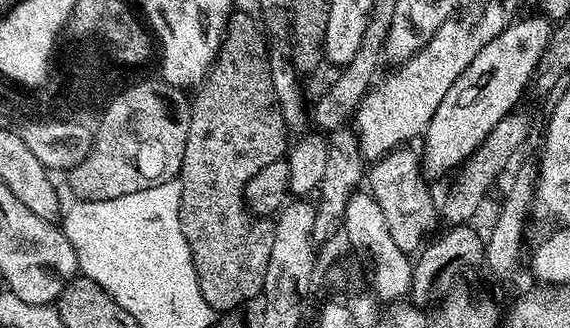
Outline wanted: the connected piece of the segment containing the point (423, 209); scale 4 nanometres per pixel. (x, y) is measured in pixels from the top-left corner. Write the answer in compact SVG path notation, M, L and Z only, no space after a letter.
M409 146L390 149L380 160L372 161L367 168L367 188L379 202L383 218L387 218L387 230L391 230L395 246L410 254L416 253L430 239L429 231L437 224L437 208L433 205L433 196L429 193L424 178L426 179L418 153L416 156Z

